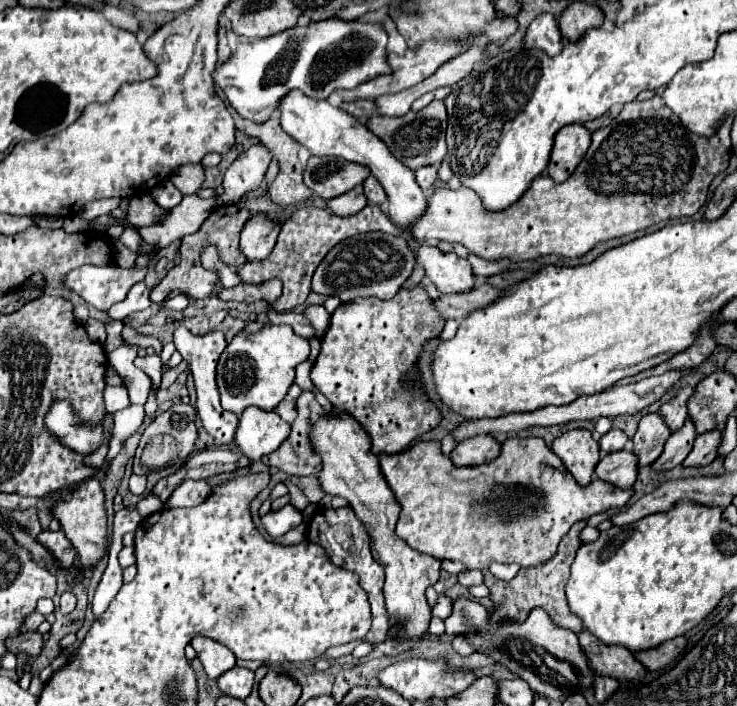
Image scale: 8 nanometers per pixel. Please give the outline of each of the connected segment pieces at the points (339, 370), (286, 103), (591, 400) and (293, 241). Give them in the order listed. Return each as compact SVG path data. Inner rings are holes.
M415 286L401 290L393 300L357 298L341 304L333 314L327 332L321 338L321 352L311 370L311 380L331 404L349 416L353 416L373 440L373 454L397 454L411 446L411 442L425 432L431 432L441 422L439 408L423 392L419 370L415 368L419 354L427 340L437 338L445 326L445 318L435 310L429 294Z
M289 92L289 96L285 96L285 100L281 102L279 114L281 114L281 126L285 128L285 132L293 136L301 146L309 148L313 156L339 156L349 162L367 166L369 172L383 186L387 194L387 202L389 202L387 214L399 228L403 230L409 228L409 224L413 224L413 220L421 216L421 212L425 212L427 196L415 182L415 174L409 168L405 168L399 160L395 160L389 148L385 148L383 140L373 136L373 132L369 132L345 110L331 106L327 100L321 100L321 102L313 100L305 96L303 92Z
M677 370L677 372L667 372L663 376L653 376L653 378L645 378L641 382L635 384L627 384L627 386L613 386L607 388L605 392L597 392L591 396L579 396L579 400L567 404L567 406L549 406L549 408L541 408L537 412L525 412L525 414L509 414L509 416L499 416L499 418L483 418L483 420L473 420L467 422L459 428L455 428L451 434L457 440L465 440L477 434L493 434L493 432L519 432L523 428L529 426L553 426L553 424L565 424L571 420L595 420L601 416L619 416L619 414L635 414L641 412L643 408L647 408L649 404L653 404L655 400L659 400L681 376L685 376L687 370Z
M367 204L361 212L341 218L335 216L333 212L315 208L315 206L307 206L307 208L299 208L283 226L281 234L279 234L279 242L275 244L273 252L265 258L265 260L253 260L247 262L237 274L241 278L243 284L253 284L259 286L271 278L281 278L283 282L283 294L279 300L275 300L271 304L271 308L275 312L289 312L297 306L301 306L305 302L305 298L311 292L311 276L315 272L315 268L319 266L319 262L325 258L325 254L339 244L345 238L351 238L355 234L363 234L363 232L385 232L385 234L393 234L393 236L403 236L405 232L399 230L389 216L381 210L381 206L377 204Z

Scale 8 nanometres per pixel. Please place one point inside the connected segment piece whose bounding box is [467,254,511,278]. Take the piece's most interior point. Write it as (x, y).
(481, 267)

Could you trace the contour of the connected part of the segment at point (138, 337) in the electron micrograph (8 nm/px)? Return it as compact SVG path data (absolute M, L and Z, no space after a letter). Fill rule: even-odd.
M129 326L123 328L121 338L123 338L125 346L137 346L137 348L143 348L143 350L145 348L153 348L156 354L160 354L162 351L162 343L159 338L155 338L155 336L143 336L135 328L129 328Z

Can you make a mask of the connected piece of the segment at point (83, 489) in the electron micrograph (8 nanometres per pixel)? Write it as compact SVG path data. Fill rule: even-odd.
M95 478L83 480L67 498L63 498L51 508L51 514L53 518L59 520L61 530L65 532L69 542L75 546L81 562L85 566L89 564L95 566L101 560L107 546L107 512L105 512L105 496L99 480Z

